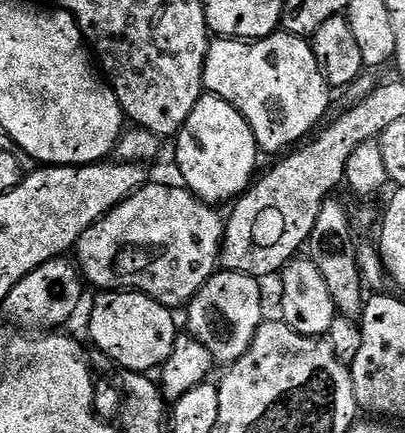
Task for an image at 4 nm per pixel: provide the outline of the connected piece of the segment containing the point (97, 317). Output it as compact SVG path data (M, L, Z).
M104 291L99 296L92 305L92 318L88 321L88 333L95 348L109 362L121 365L121 370L129 373L151 374L164 366L166 359L170 359L170 351L174 351L177 314L145 293Z

